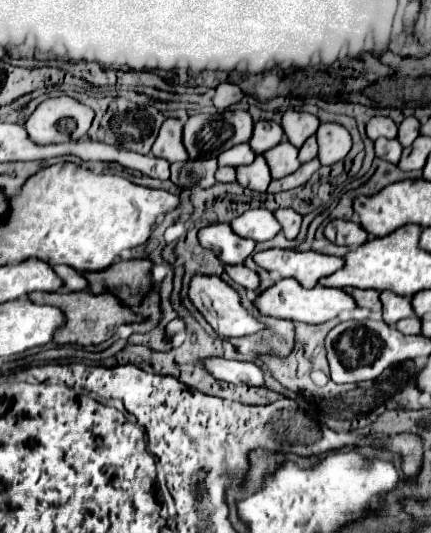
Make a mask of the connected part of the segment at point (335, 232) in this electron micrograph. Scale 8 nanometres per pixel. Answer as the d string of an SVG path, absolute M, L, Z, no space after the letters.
M334 219L324 227L324 237L332 241L334 245L344 245L344 247L354 249L354 247L360 247L368 239L368 233L356 221Z

